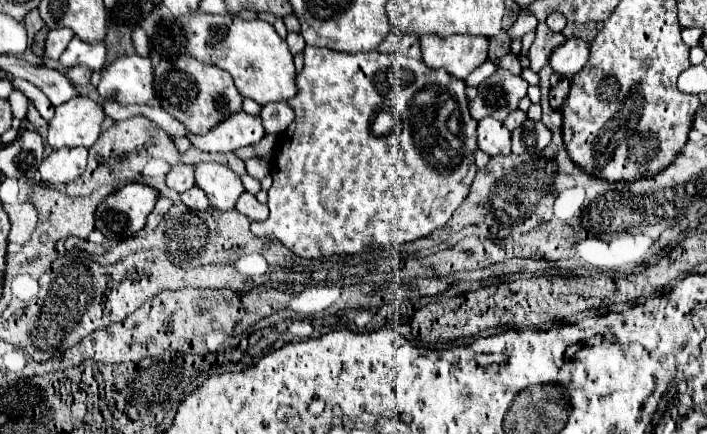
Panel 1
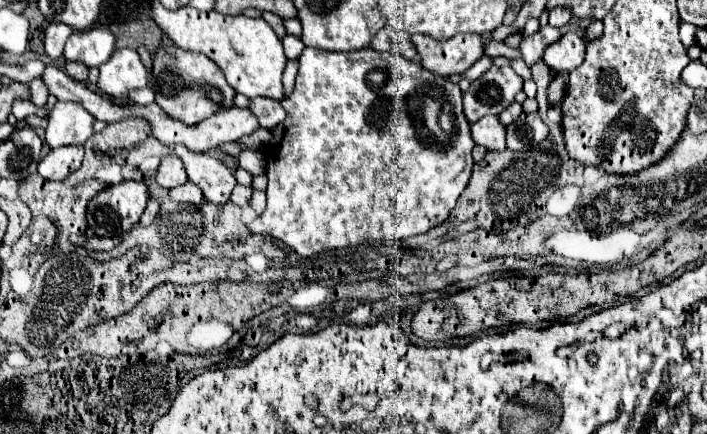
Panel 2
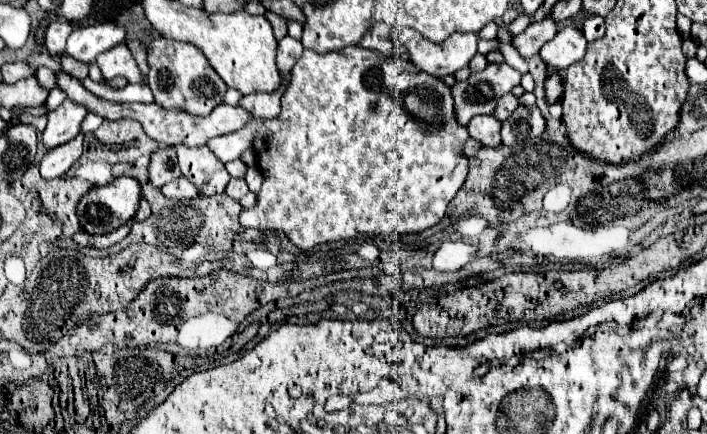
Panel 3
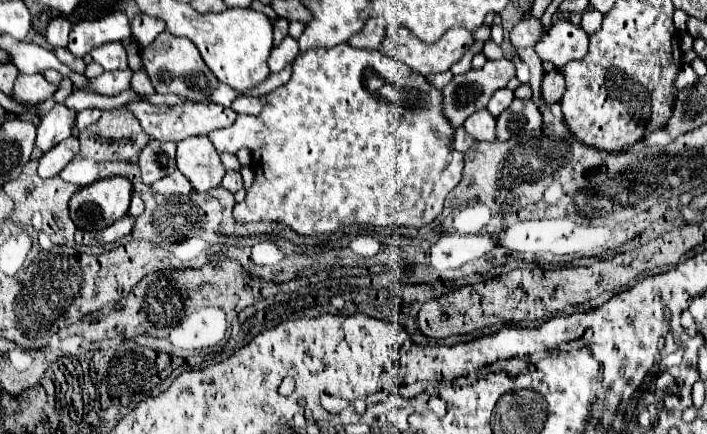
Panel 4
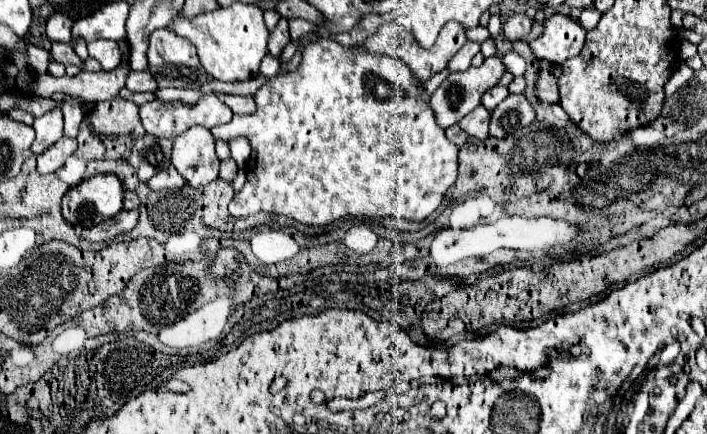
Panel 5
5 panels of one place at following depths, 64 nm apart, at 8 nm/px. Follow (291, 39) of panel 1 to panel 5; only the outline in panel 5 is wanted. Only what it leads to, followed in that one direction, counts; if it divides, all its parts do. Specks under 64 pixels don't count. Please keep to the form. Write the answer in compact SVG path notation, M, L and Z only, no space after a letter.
M266 54L264 60L262 60L262 66L260 66L260 74L272 78L272 76L278 74L278 70L280 70L280 58L272 56L272 54Z

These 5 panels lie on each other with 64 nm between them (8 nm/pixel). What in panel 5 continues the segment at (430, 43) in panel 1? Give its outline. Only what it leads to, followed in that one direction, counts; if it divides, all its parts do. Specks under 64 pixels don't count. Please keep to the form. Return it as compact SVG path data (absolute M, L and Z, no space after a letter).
M388 22L388 24L382 24L376 32L376 36L372 36L366 44L364 44L364 50L368 52L374 52L374 54L382 54L382 56L390 56L390 58L396 58L396 60L402 60L404 64L410 66L410 70L416 74L416 78L420 82L426 82L428 78L432 78L436 72L444 70L448 66L448 62L456 56L456 52L468 42L466 38L466 30L456 24L456 22L448 22L440 34L438 34L438 40L434 42L432 48L422 48L418 44L418 40L412 36L412 32L408 32L404 26L396 24L396 22Z

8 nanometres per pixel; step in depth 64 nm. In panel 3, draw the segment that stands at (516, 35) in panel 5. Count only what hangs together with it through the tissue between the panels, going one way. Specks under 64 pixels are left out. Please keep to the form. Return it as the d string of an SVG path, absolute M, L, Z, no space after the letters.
M548 18L546 24L530 24L520 36L514 38L514 48L522 54L522 58L532 58L540 52L540 48L556 36L556 24Z

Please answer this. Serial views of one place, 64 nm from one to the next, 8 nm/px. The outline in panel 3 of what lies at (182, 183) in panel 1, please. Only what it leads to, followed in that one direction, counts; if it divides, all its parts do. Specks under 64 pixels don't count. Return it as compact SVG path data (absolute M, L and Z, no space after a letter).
M162 146L158 152L152 154L152 162L148 170L150 170L150 182L154 186L168 184L168 180L178 180L182 176L176 164L176 150L166 148L166 146Z

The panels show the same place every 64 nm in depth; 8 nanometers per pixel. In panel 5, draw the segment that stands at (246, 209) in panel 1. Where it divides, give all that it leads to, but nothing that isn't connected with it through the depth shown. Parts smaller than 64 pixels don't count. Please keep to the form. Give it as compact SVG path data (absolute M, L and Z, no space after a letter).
M228 160L228 162L222 162L220 164L220 178L222 180L228 180L228 184L234 184L236 172L238 172L238 166L236 166L234 160Z

